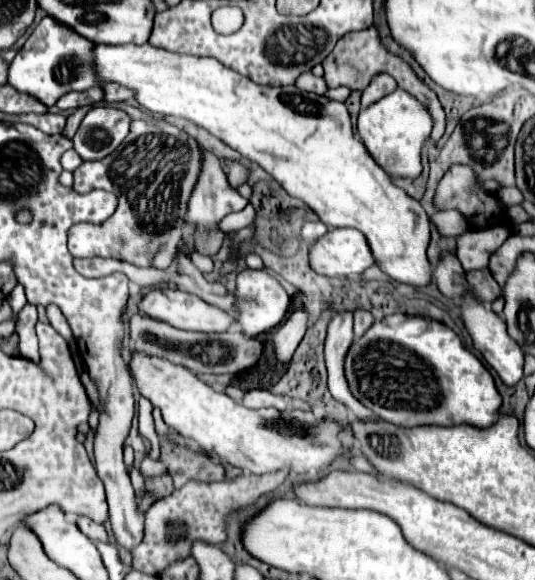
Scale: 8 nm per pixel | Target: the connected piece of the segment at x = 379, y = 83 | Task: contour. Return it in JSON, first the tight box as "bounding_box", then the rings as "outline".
{"bounding_box":[361,75,397,107],"outline":[[[377,75],[369,83],[369,87],[363,91],[363,95],[361,95],[361,107],[369,107],[369,105],[377,103],[379,99],[383,99],[389,93],[393,93],[395,89],[397,89],[395,79],[391,79],[389,75]]]}

